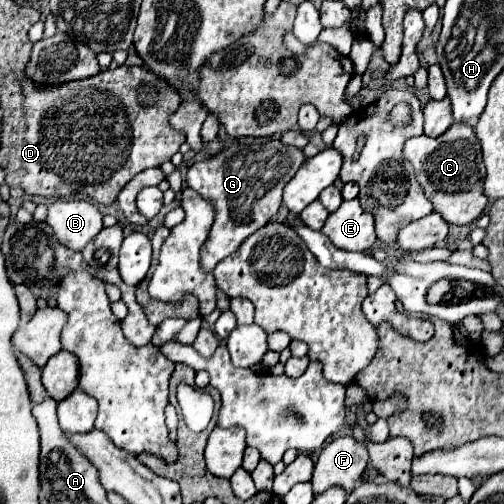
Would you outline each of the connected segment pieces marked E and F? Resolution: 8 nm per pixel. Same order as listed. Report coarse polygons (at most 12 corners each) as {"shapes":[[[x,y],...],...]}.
{"shapes":[[[344,200],[322,232],[340,250],[374,246],[374,218]],[[332,440],[318,456],[314,494],[330,486],[354,490],[366,464],[366,444]]]}

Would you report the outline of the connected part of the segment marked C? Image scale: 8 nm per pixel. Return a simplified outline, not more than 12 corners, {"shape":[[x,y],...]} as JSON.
{"shape":[[470,124],[404,144],[426,198],[448,224],[488,204]]}

